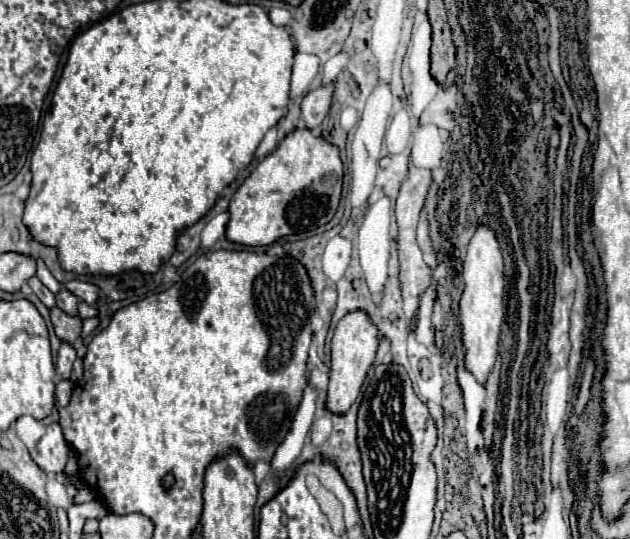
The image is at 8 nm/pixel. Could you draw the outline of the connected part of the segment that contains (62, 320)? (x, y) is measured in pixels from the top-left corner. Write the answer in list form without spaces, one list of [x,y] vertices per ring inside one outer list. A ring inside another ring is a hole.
[[[54,305],[50,309],[50,317],[52,317],[52,323],[54,323],[56,335],[62,341],[74,343],[80,337],[80,331],[82,331],[82,319],[80,319],[80,315],[68,315],[68,313],[64,313],[62,309],[58,309]]]

